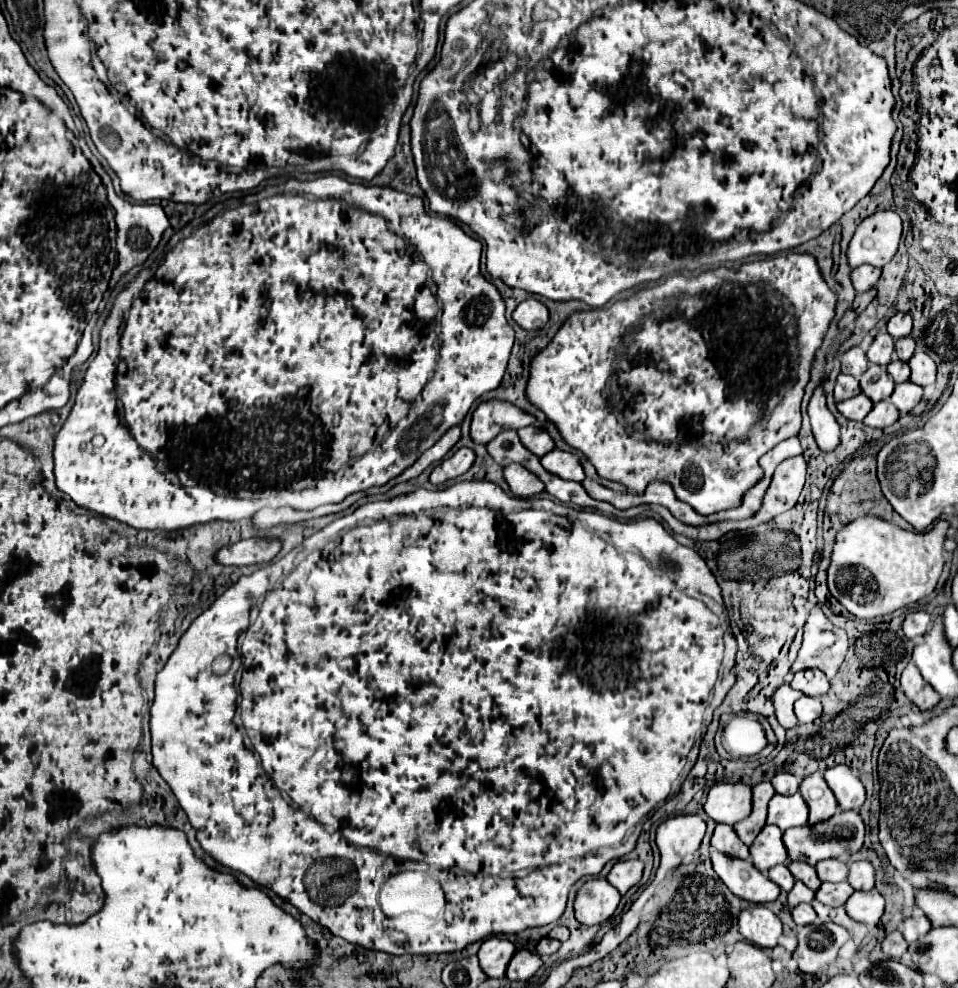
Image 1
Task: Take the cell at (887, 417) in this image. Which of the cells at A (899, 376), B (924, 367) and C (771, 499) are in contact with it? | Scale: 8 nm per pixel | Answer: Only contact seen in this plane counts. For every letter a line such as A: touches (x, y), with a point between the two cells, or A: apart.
A: apart
B: apart
C: apart

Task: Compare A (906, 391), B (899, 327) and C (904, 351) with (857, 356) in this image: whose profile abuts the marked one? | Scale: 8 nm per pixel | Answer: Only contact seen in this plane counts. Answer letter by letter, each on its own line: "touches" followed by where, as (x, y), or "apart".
A: apart
B: apart
C: apart

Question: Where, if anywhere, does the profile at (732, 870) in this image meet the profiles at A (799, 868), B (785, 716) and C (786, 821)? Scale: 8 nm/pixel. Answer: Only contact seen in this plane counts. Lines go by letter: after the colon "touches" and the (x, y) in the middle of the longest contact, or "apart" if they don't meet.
A: apart
B: apart
C: apart

